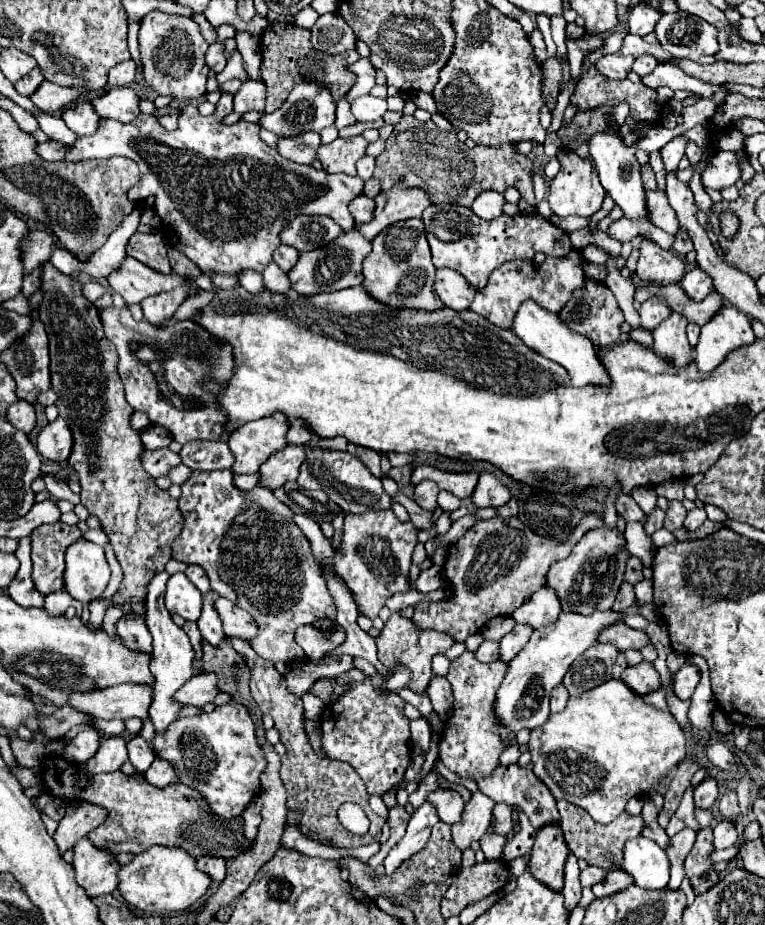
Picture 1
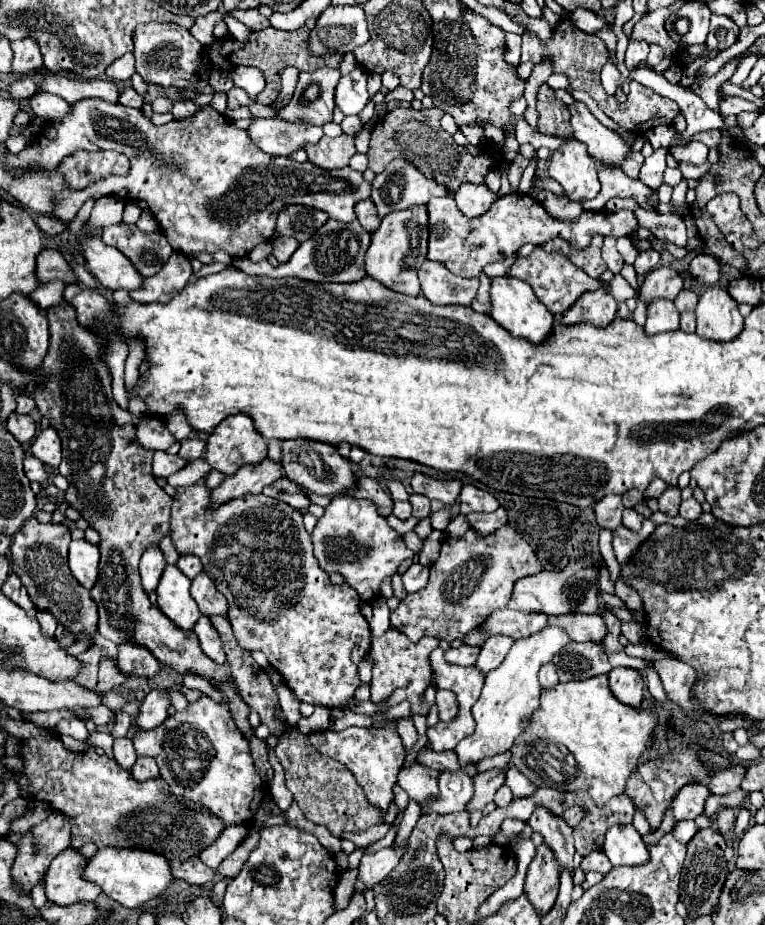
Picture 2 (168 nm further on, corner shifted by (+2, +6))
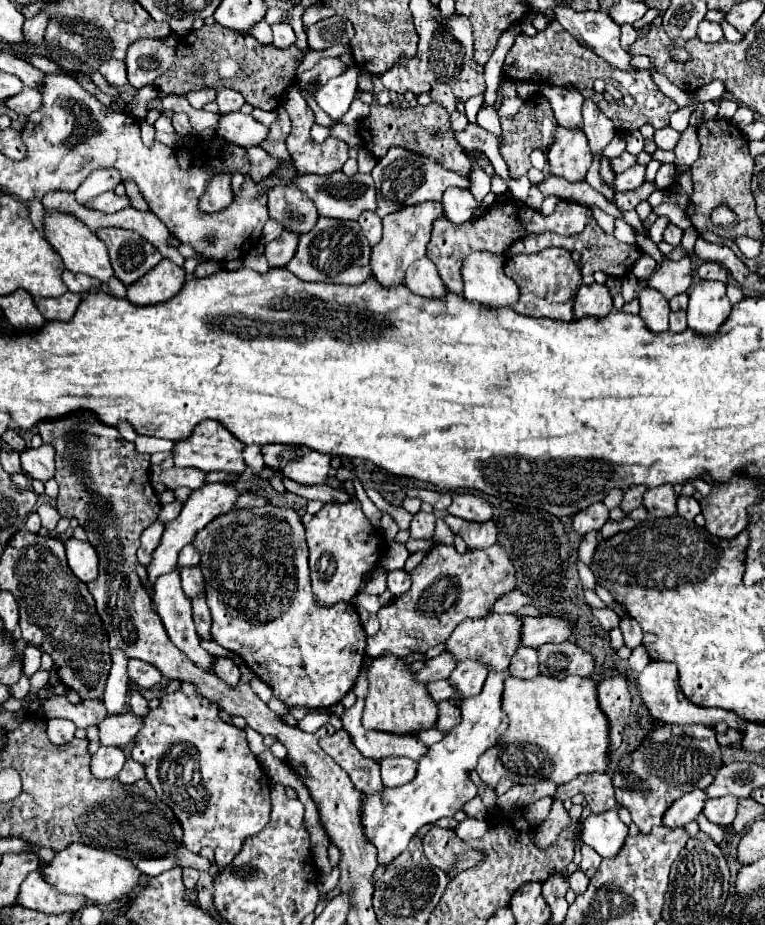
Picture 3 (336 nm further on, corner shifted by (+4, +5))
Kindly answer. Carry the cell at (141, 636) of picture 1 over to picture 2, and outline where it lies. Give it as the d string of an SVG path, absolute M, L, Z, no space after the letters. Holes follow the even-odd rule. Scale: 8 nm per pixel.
M136 644L118 646L118 666L124 674L152 678L160 672L160 662L144 648Z

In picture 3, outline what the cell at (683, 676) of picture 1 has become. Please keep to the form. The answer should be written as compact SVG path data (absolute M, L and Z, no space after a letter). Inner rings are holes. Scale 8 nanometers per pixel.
M652 661L636 679L642 701L648 705L648 711L652 713L652 717L664 721L664 723L674 723L674 725L706 725L706 727L716 727L718 723L726 723L730 729L738 731L738 727L742 727L744 719L738 717L732 711L726 709L708 709L708 707L698 707L694 703L690 703L684 693L678 687L678 669L674 663L668 661Z

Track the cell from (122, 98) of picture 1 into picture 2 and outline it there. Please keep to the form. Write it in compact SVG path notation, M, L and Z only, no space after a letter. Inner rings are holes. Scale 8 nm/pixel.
M44 72L44 78L40 80L40 88L44 92L56 94L64 98L66 102L74 104L80 98L102 98L108 102L118 102L118 88L110 80L78 80L70 78L66 74L52 74Z

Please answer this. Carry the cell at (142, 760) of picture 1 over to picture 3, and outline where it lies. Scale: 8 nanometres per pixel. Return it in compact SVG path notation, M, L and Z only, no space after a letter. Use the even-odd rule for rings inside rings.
M100 747L98 753L92 755L92 773L100 779L118 777L126 761L126 755L120 747Z

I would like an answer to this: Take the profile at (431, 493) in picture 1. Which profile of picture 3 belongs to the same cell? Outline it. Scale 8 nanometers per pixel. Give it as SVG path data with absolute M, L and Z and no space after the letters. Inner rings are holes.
M418 511L412 519L412 525L410 525L412 539L430 539L434 535L434 521L436 521L434 513Z

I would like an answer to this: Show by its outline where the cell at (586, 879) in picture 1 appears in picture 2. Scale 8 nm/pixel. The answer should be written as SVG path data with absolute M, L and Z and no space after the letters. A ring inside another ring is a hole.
M596 850L596 852L590 852L588 856L582 858L580 868L584 872L594 870L594 872L600 872L600 874L608 874L608 870L612 868L612 864L610 864L610 860L606 858L606 854L602 850Z

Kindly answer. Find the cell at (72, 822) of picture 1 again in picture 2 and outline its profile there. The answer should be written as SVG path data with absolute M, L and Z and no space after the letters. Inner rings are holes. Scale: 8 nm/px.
M50 812L50 816L46 820L42 820L38 826L30 828L30 832L18 844L18 854L16 854L14 864L12 864L14 882L20 884L20 888L26 888L26 892L30 892L40 882L40 878L44 876L44 872L50 866L50 862L54 860L54 856L58 856L68 846L70 846L70 822L68 822L68 818L60 812Z

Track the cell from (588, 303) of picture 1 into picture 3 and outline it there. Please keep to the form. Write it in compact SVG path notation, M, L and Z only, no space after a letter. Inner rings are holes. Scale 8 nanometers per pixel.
M582 285L574 299L574 319L606 317L612 311L612 297L606 285Z

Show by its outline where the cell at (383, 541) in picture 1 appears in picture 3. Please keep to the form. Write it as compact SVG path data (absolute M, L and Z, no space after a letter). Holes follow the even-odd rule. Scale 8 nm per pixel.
M326 503L306 527L306 541L310 549L310 577L312 591L322 605L336 601L350 601L362 587L366 573L378 567L384 555L384 541L380 531L362 513L360 503Z

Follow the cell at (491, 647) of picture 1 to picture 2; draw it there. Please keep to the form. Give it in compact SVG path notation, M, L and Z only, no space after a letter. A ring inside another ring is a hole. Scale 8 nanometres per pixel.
M460 646L460 648L450 648L444 652L444 660L450 664L458 664L458 666L472 666L476 662L478 656L478 646Z

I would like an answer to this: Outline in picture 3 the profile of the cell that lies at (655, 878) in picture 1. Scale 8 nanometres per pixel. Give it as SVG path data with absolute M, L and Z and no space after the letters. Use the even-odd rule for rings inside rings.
M618 811L590 815L582 823L582 841L590 845L602 859L612 859L624 847L628 825L618 817Z

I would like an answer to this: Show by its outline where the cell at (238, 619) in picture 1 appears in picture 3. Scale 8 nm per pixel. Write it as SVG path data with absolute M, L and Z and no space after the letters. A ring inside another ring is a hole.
M192 567L192 569L180 569L180 577L182 577L182 589L184 593L194 599L204 595L204 577L200 567Z

